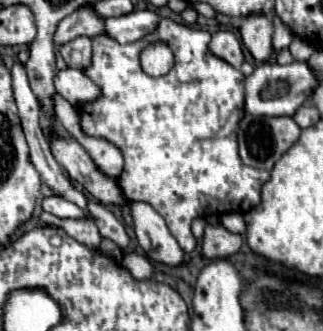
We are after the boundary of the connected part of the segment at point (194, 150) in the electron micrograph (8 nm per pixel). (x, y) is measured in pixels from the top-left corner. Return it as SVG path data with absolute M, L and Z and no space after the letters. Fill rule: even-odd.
M161 18L155 32L143 36L131 44L117 44L109 36L93 36L93 56L91 64L83 70L95 84L101 88L101 96L93 102L85 102L75 106L79 114L79 126L85 136L103 138L115 144L125 158L125 168L117 180L123 198L127 202L147 202L151 204L167 222L171 234L177 238L179 246L185 252L193 252L197 240L191 232L191 222L199 216L223 216L227 212L249 212L259 206L261 186L269 180L267 170L249 168L241 162L237 150L237 128L239 124L231 124L227 128L229 118L241 120L245 116L245 76L225 64L225 60L217 60L207 48L211 34L205 30L195 30L185 24L177 24L169 18ZM151 42L165 42L171 46L175 54L175 66L169 74L153 78L141 70L139 52Z

